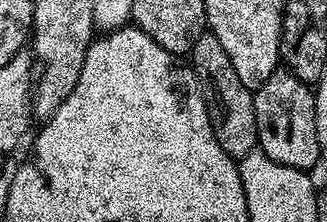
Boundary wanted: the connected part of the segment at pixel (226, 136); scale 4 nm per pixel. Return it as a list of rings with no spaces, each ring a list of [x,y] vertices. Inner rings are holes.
[[[209,31],[200,35],[191,48],[189,64],[199,81],[199,90],[203,93],[217,143],[221,143],[224,151],[236,159],[249,155],[249,151],[253,151],[259,144],[255,95],[245,87],[245,83],[241,83],[237,71],[233,71],[233,63],[229,63],[229,55],[225,55],[225,47],[221,47],[217,35]]]

